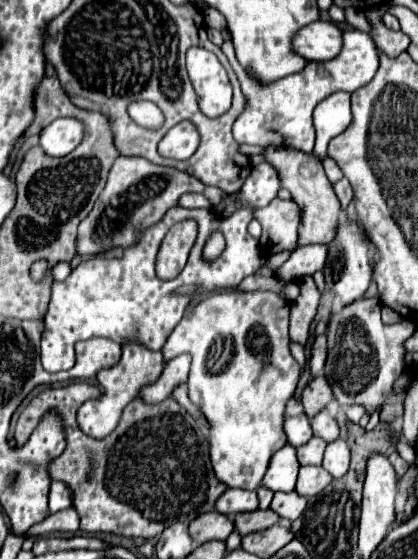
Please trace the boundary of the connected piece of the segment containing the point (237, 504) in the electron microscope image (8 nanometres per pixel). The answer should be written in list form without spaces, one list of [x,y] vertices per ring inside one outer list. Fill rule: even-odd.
[[[228,488],[216,500],[216,510],[226,516],[234,516],[238,512],[252,512],[256,508],[258,508],[258,496],[256,496],[256,492],[248,492],[248,490]]]

